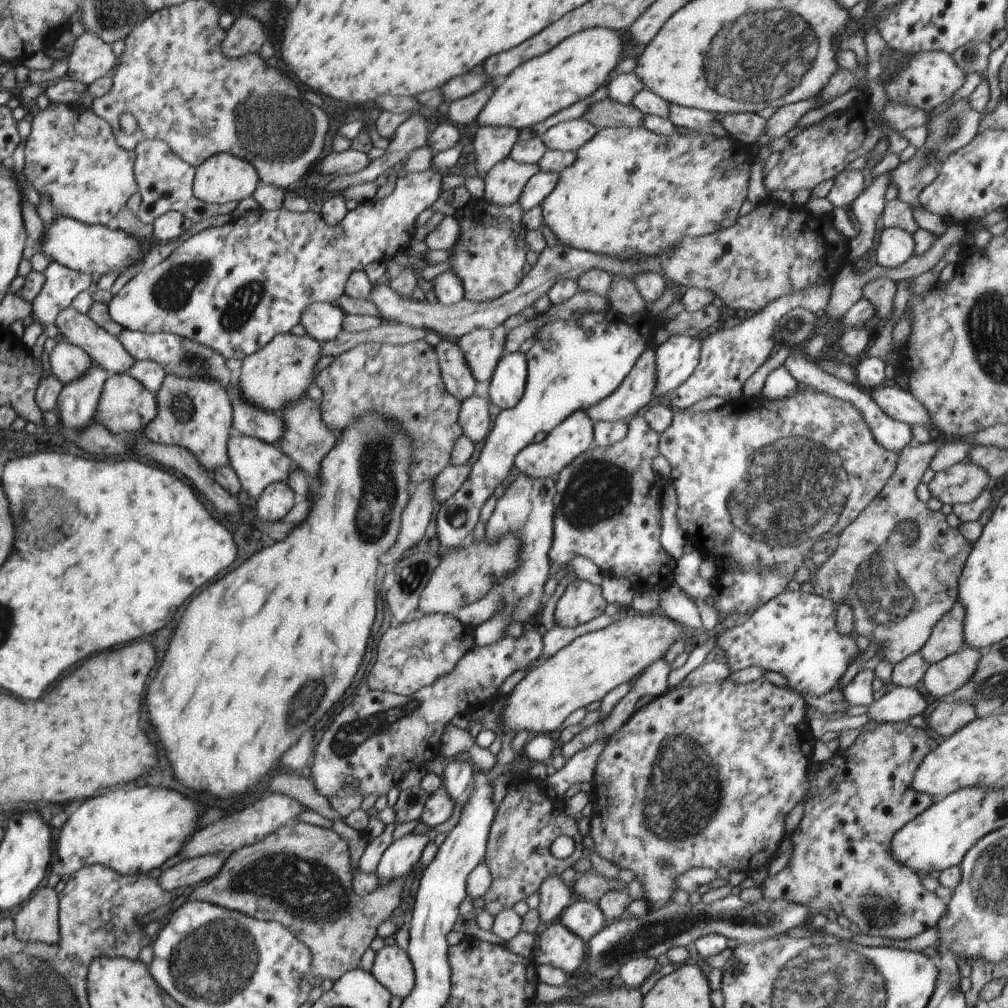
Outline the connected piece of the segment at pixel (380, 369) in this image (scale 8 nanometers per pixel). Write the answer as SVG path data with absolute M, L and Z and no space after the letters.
M425 340L403 345L369 342L360 343L334 359L332 364L328 364L314 378L316 385L322 390L320 405L322 420L331 431L340 433L346 430L358 416L380 412L382 416L396 422L402 428L402 432L414 442L412 462L408 472L410 482L432 480L450 464L453 446L463 435L462 428L458 424L461 402L446 390L435 348L428 346Z

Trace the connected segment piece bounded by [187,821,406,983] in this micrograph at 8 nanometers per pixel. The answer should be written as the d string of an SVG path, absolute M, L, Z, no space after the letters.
M299 821L289 822L264 840L229 853L218 876L197 884L187 900L210 902L258 920L280 922L312 952L312 974L316 978L335 983L349 970L361 968L362 955L370 949L378 927L390 920L393 911L400 904L400 894L406 880L406 876L394 878L387 886L360 896L352 888L354 873L358 868L352 867L350 861L348 840L334 829Z

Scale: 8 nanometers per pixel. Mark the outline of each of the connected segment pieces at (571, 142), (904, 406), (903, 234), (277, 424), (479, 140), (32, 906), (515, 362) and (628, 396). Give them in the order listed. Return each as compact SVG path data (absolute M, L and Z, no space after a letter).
M586 119L566 120L550 127L541 140L547 149L577 152L599 131L597 126L590 124Z
M887 383L870 389L868 393L870 398L880 406L880 410L890 418L910 426L918 424L933 429L930 414L907 390L900 389L893 383Z
M880 228L873 261L886 268L896 268L915 254L914 238L902 228Z
M239 382L228 384L228 392L232 392L232 400L234 400L234 428L238 434L256 437L268 444L278 446L278 442L284 438L284 430L286 430L286 424L280 415L266 412L254 404L246 402L240 392Z
M480 126L474 135L474 154L477 172L482 178L494 164L509 156L512 146L518 141L520 132L506 126Z
M47 885L40 888L32 895L32 898L24 904L24 908L14 916L16 938L18 940L33 940L46 944L58 944L60 942L59 916L59 894Z
M519 350L503 354L490 379L489 400L502 410L514 408L527 383L528 362Z
M648 347L624 378L624 382L616 388L616 392L586 408L586 414L593 422L629 420L636 414L643 413L655 401L656 382L656 354L653 348Z

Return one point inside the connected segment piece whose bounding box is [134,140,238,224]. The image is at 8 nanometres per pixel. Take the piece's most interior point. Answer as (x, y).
(166, 182)

